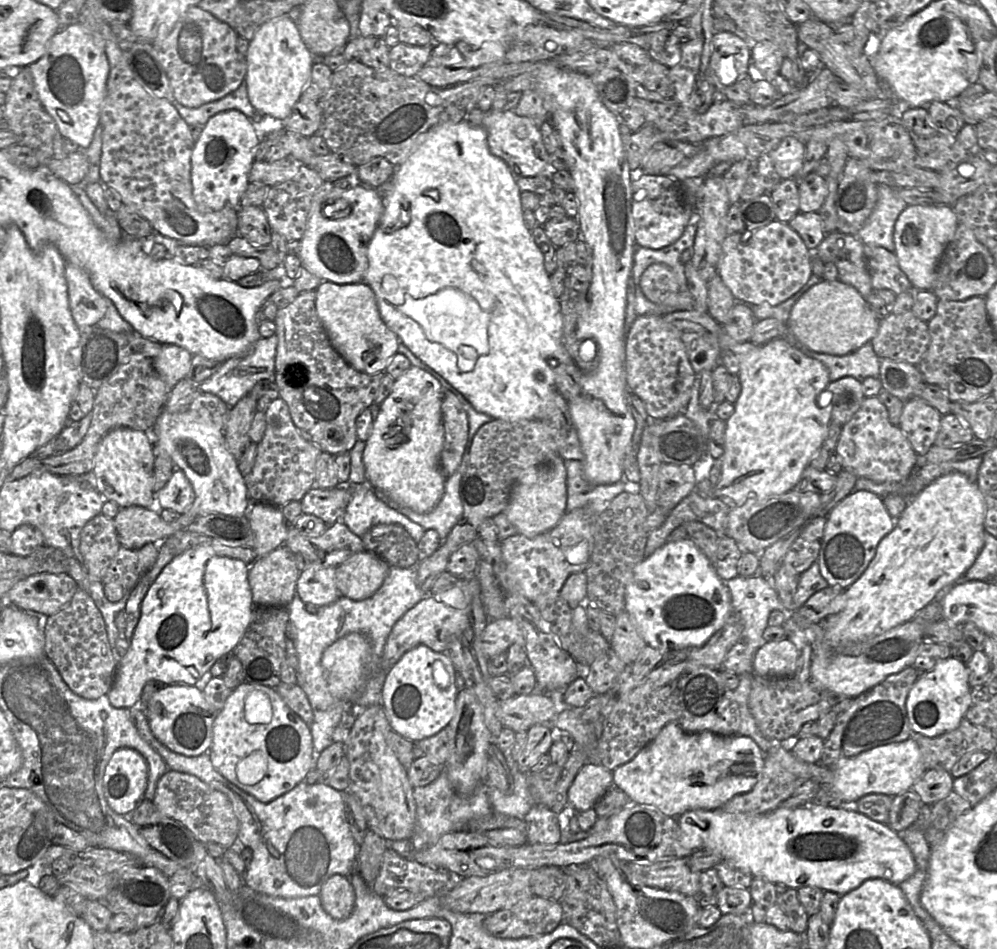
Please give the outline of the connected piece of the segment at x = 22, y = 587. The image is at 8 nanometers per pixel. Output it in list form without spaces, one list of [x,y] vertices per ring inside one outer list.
[[[41,573],[22,579],[3,598],[22,610],[49,617],[65,607],[77,590],[68,573]]]

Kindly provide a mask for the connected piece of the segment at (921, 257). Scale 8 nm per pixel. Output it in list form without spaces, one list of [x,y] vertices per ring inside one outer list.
[[[907,205],[901,212],[894,226],[894,253],[914,289],[932,289],[939,261],[952,242],[958,224],[956,214],[948,205]]]

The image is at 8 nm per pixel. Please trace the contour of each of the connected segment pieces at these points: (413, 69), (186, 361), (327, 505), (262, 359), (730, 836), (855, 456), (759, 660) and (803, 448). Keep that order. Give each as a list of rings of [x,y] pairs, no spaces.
[[[399,43],[390,47],[389,68],[406,77],[415,76],[429,60],[432,49],[432,45],[420,47]]]
[[[164,344],[159,354],[152,359],[155,369],[170,390],[181,379],[187,376],[190,369],[192,356],[193,355],[183,347],[171,344]]]
[[[350,483],[330,489],[313,487],[301,500],[302,513],[314,515],[327,525],[333,525],[342,521],[350,500]]]
[[[278,336],[259,338],[245,353],[222,362],[218,370],[199,385],[199,390],[218,396],[229,407],[233,407],[242,397],[249,394],[253,386],[261,380],[275,382],[275,356]]]
[[[803,806],[797,808],[777,807],[764,814],[747,814],[747,813],[730,813],[722,808],[716,810],[689,810],[677,817],[677,822],[681,830],[680,843],[687,849],[698,851],[708,851],[722,859],[722,862],[728,866],[748,873],[753,877],[758,877],[770,881],[774,884],[783,884],[788,888],[799,889],[803,886],[813,886],[822,889],[823,891],[832,891],[840,896],[858,888],[863,882],[873,878],[880,878],[892,884],[899,885],[905,880],[914,875],[916,871],[916,863],[914,856],[901,838],[900,834],[893,831],[884,823],[876,822],[862,813],[859,813],[853,806],[842,806],[839,808],[815,806]]]
[[[877,396],[865,397],[858,411],[841,427],[835,453],[843,468],[858,478],[875,482],[902,482],[916,469],[917,453],[906,435],[889,421],[888,411]]]
[[[789,639],[767,642],[753,659],[753,673],[762,677],[792,677],[797,669],[799,651]]]
[[[784,337],[757,345],[742,356],[737,376],[741,392],[734,403],[733,414],[725,422],[724,454],[716,460],[720,463],[720,479],[713,486],[712,494],[732,508],[741,506],[750,498],[768,498],[793,490],[803,470],[823,446],[832,408],[830,401],[823,408],[817,402],[819,395],[828,390],[827,367],[793,347]]]

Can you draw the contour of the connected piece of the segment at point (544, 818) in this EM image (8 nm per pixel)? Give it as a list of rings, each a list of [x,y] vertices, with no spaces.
[[[541,804],[532,806],[523,819],[528,828],[527,844],[557,844],[561,830],[556,813]]]

